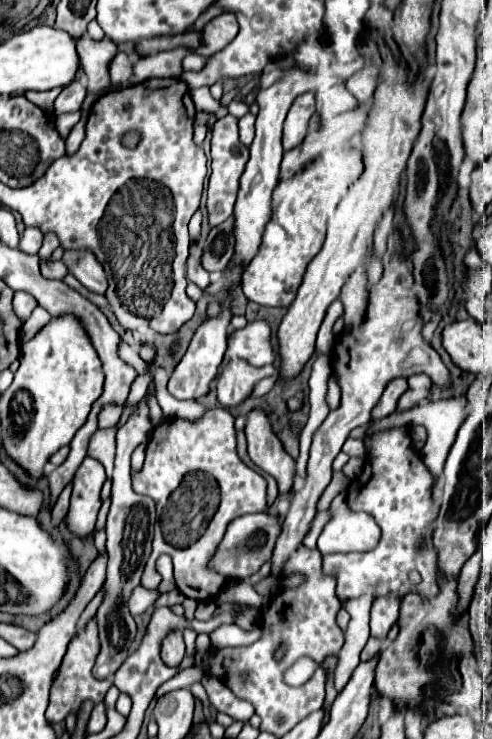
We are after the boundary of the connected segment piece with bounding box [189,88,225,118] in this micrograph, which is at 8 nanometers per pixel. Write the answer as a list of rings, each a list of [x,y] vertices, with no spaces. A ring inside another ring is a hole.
[[[195,88],[195,90],[191,90],[189,94],[191,94],[191,98],[193,98],[193,102],[195,102],[197,110],[213,112],[217,118],[221,118],[221,116],[223,116],[225,108],[221,108],[221,106],[219,106],[219,102],[211,98],[211,94],[209,94],[209,88]]]

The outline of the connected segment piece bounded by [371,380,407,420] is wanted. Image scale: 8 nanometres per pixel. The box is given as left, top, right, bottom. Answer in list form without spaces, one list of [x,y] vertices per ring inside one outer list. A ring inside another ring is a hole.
[[[395,380],[395,382],[391,382],[391,384],[385,388],[383,396],[379,398],[379,402],[375,404],[375,408],[373,408],[373,412],[371,412],[371,420],[381,420],[381,418],[393,414],[393,412],[397,410],[397,402],[399,402],[399,398],[403,396],[405,390],[407,390],[407,382],[405,382],[405,380]]]

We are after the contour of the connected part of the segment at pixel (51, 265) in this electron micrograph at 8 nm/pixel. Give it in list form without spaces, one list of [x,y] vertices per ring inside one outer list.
[[[61,260],[57,262],[41,262],[41,274],[45,278],[51,278],[51,280],[63,280],[67,276],[67,266],[63,266]]]

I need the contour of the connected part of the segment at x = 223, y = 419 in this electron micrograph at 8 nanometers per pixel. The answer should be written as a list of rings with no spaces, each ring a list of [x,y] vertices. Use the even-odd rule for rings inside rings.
[[[213,408],[195,422],[185,418],[165,420],[151,434],[145,464],[139,472],[133,474],[133,490],[155,500],[159,518],[141,586],[147,590],[155,590],[159,586],[161,576],[155,570],[155,560],[161,554],[169,554],[173,558],[173,576],[179,592],[197,602],[213,600],[225,582],[223,576],[207,570],[219,538],[223,538],[225,528],[237,516],[267,510],[265,478],[243,464],[237,456],[233,416],[225,408]],[[185,538],[197,540],[187,548],[175,548],[177,542],[183,542]]]

